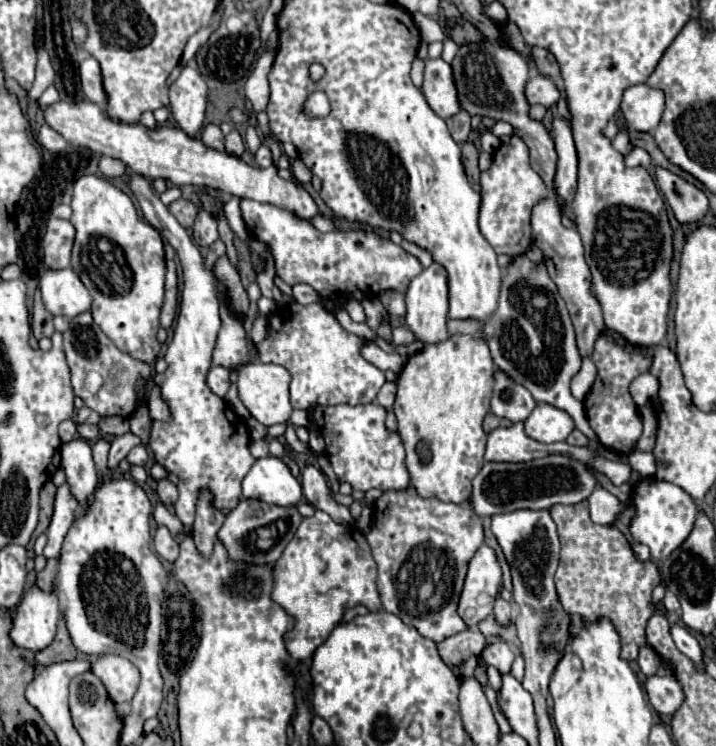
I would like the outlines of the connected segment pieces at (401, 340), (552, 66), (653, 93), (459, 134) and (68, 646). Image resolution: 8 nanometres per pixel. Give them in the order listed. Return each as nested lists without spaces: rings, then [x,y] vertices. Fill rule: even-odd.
[[[394,327],[394,333],[392,333],[392,341],[396,345],[406,345],[406,343],[412,343],[414,341],[414,333],[408,329],[408,327]]]
[[[534,47],[534,49],[532,49],[532,59],[534,59],[536,69],[538,69],[540,75],[546,75],[546,77],[550,77],[556,85],[562,85],[558,63],[556,63],[556,59],[554,59],[546,49]]]
[[[646,83],[628,87],[624,91],[620,111],[626,117],[630,129],[650,133],[660,123],[664,111],[664,95],[662,91],[652,89]]]
[[[461,110],[458,115],[446,119],[448,131],[456,143],[464,143],[468,139],[468,133],[471,132],[471,116],[466,111]]]
[[[60,617],[58,635],[56,635],[54,643],[36,653],[36,667],[46,667],[46,665],[58,663],[58,661],[70,661],[70,659],[74,659],[74,657],[76,657],[76,649],[74,649],[72,641],[70,641],[66,623],[64,623],[64,619]]]

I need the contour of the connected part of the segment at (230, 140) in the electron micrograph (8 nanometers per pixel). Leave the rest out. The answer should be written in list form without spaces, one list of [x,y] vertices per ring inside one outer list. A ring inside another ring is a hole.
[[[232,129],[232,133],[226,137],[226,151],[230,151],[236,157],[244,153],[244,139],[236,129]]]

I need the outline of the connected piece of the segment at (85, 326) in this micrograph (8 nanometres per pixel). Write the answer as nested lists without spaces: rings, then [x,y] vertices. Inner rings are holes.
[[[86,311],[70,321],[70,329],[64,331],[64,353],[66,361],[72,373],[72,387],[78,397],[84,399],[84,403],[98,411],[102,417],[108,415],[120,415],[130,417],[138,405],[138,397],[134,391],[134,383],[138,375],[150,377],[150,365],[140,363],[132,359],[130,355],[122,353],[94,323],[92,315]],[[90,375],[90,381],[86,383],[86,377]],[[98,377],[98,381],[94,381]]]

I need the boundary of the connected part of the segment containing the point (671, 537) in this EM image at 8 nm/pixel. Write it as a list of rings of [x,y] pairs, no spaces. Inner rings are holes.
[[[654,483],[654,495],[634,495],[632,505],[634,505],[634,517],[630,523],[630,533],[634,541],[650,547],[654,561],[666,559],[690,535],[698,513],[690,495],[686,495],[686,491],[674,485],[666,487],[666,485]],[[638,497],[644,497],[644,499],[638,499]]]

